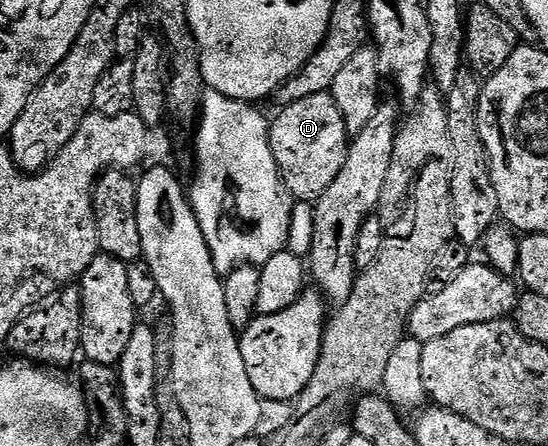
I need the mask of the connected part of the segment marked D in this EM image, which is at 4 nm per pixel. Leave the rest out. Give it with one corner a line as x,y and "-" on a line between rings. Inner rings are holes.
329,92
292,102
292,106
277,114
279,116
273,117
270,126
270,145
282,181
295,201
317,201
324,190
332,186
336,174
344,167
344,158
348,158
352,133
346,129
344,114
340,114
340,106
336,106

